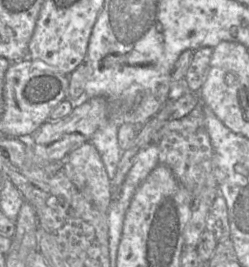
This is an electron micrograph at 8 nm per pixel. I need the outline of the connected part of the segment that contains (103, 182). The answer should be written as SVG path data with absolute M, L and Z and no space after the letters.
M86 142L73 150L65 159L66 175L76 188L90 201L100 212L107 213L112 201L112 180L108 174L99 152L91 142Z

